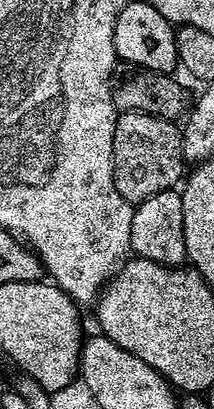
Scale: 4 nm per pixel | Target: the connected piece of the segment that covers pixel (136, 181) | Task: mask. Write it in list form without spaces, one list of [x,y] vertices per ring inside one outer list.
[[[120,111],[112,138],[112,168],[118,193],[130,204],[146,201],[154,193],[173,190],[186,173],[181,147],[182,131],[173,120],[141,111]]]

